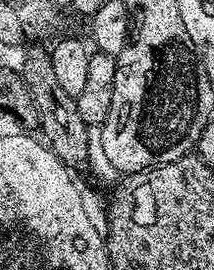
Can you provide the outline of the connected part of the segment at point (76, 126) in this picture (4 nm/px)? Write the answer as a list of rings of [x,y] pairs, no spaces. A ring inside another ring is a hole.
[[[43,50],[35,53],[26,62],[25,68],[23,67],[23,75],[25,85],[31,90],[31,98],[37,107],[39,132],[42,132],[40,135],[47,141],[48,148],[64,162],[66,168],[76,170],[81,163],[85,164],[89,159],[88,136],[91,132],[83,118],[79,118],[76,99],[69,96],[67,90],[63,90],[63,86],[59,86],[55,78],[55,69],[51,67],[49,52]]]

